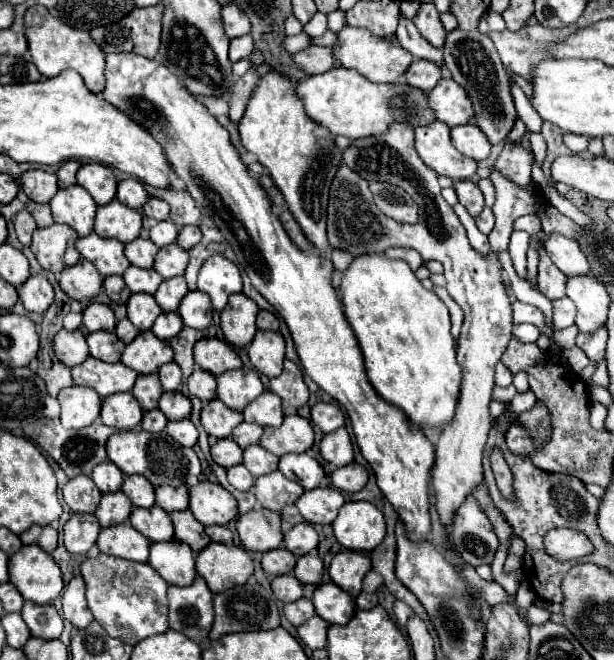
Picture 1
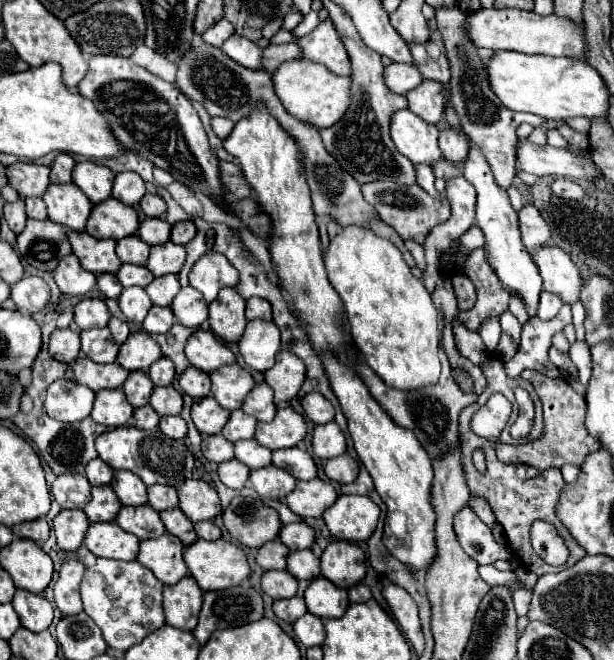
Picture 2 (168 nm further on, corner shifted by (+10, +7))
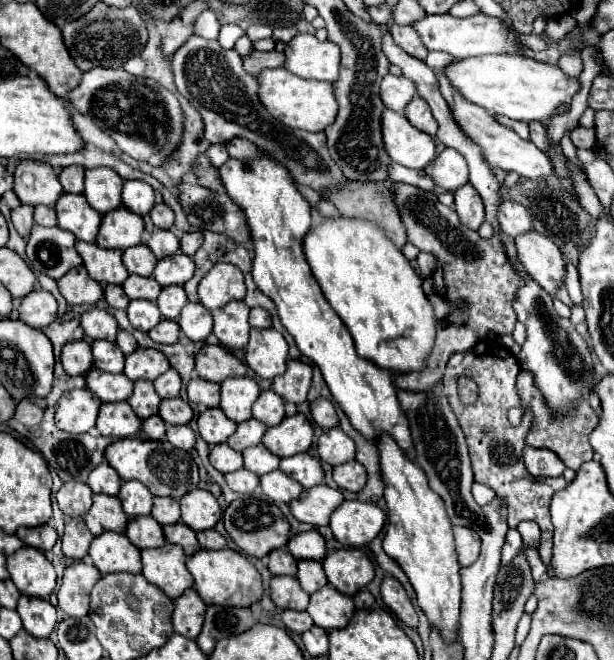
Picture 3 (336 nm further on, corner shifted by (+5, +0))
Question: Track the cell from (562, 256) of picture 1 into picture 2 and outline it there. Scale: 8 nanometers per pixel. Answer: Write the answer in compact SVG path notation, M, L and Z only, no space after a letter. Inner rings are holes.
M525 205L519 211L519 229L521 229L523 245L527 249L549 245L549 237L551 237L549 223L545 223L545 219L541 219L541 213L535 207Z

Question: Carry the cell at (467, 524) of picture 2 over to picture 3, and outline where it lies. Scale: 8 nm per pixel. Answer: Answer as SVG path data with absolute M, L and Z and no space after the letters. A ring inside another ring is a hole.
M454 526L454 538L456 538L456 552L460 566L470 566L478 554L480 554L480 538L474 530L464 526Z

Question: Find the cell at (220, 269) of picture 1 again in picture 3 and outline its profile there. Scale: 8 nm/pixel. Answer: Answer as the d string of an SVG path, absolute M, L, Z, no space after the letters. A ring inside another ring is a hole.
M216 264L198 284L198 296L208 310L220 308L232 300L244 300L244 274L236 266Z

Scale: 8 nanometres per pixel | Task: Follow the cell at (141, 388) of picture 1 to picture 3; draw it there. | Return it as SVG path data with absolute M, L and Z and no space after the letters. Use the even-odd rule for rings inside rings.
M138 380L138 382L134 382L134 394L130 396L128 404L144 420L144 418L150 418L150 416L158 414L160 396L156 394L156 390L154 390L154 386L150 382Z

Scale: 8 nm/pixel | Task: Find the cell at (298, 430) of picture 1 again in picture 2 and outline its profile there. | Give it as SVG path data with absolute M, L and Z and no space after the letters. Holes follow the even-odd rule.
M291 407L277 409L277 415L271 423L257 423L255 439L275 451L275 449L285 449L285 447L295 447L303 437L305 437L305 421L303 417L293 411Z

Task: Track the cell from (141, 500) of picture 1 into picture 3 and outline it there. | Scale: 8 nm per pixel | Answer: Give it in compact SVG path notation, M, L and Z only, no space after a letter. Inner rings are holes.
M122 482L122 488L118 492L118 498L122 502L124 512L134 518L134 516L148 516L152 510L152 500L154 496L150 494L150 490L146 490L146 486L142 486L142 482Z

